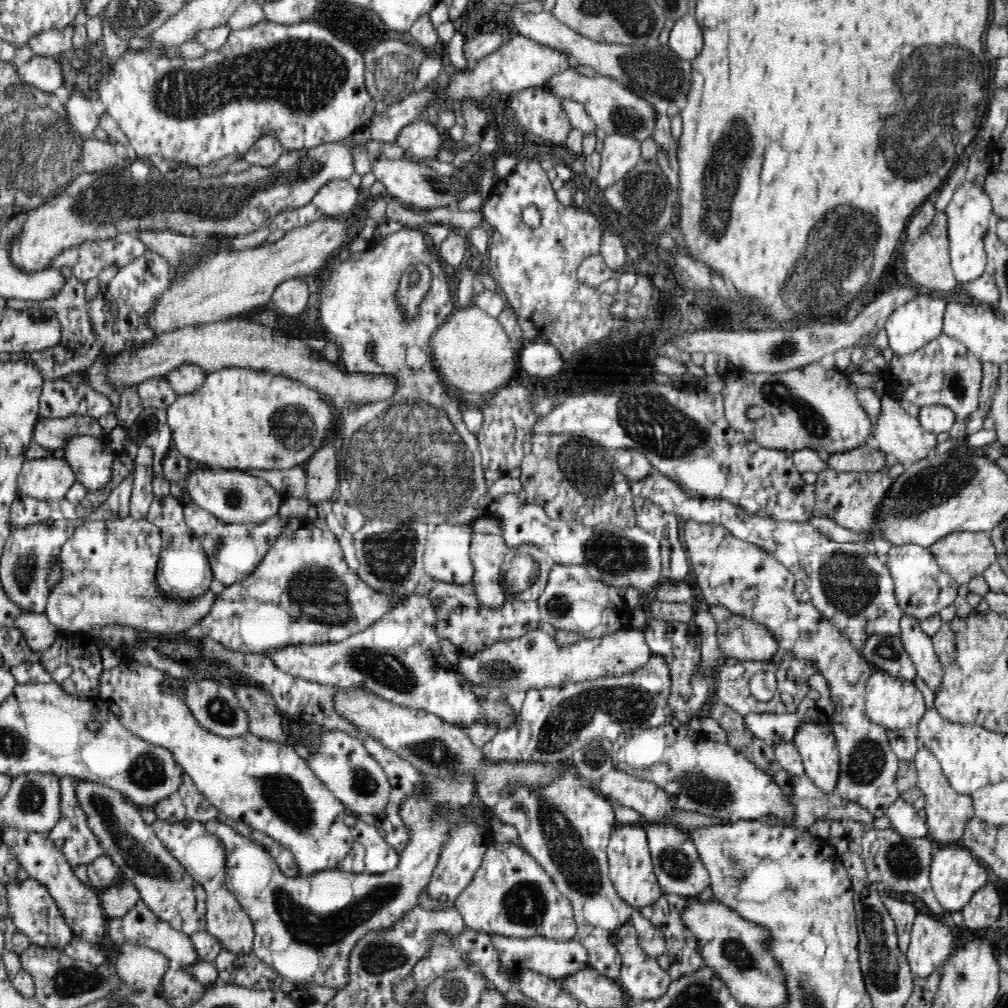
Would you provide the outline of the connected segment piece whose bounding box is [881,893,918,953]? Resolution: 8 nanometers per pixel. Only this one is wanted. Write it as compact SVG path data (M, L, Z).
M886 893L881 894L881 898L882 903L884 903L888 913L894 920L899 949L906 953L911 942L911 930L918 910L916 910L913 904L895 900L895 898L886 895Z

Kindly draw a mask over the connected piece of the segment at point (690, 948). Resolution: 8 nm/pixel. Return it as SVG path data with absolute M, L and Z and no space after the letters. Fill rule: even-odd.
M708 886L705 892L696 897L680 897L674 894L663 894L659 900L646 908L639 910L640 915L652 922L662 934L664 934L666 945L663 954L657 959L659 966L672 978L672 981L679 980L681 977L692 975L696 970L704 966L704 961L697 951L697 940L692 933L681 923L681 912L691 900L710 901L715 900L714 892Z

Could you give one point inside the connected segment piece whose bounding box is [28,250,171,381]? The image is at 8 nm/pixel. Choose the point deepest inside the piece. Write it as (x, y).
(116, 319)

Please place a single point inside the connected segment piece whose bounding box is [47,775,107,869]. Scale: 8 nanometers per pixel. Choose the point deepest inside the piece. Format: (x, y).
(73, 835)

